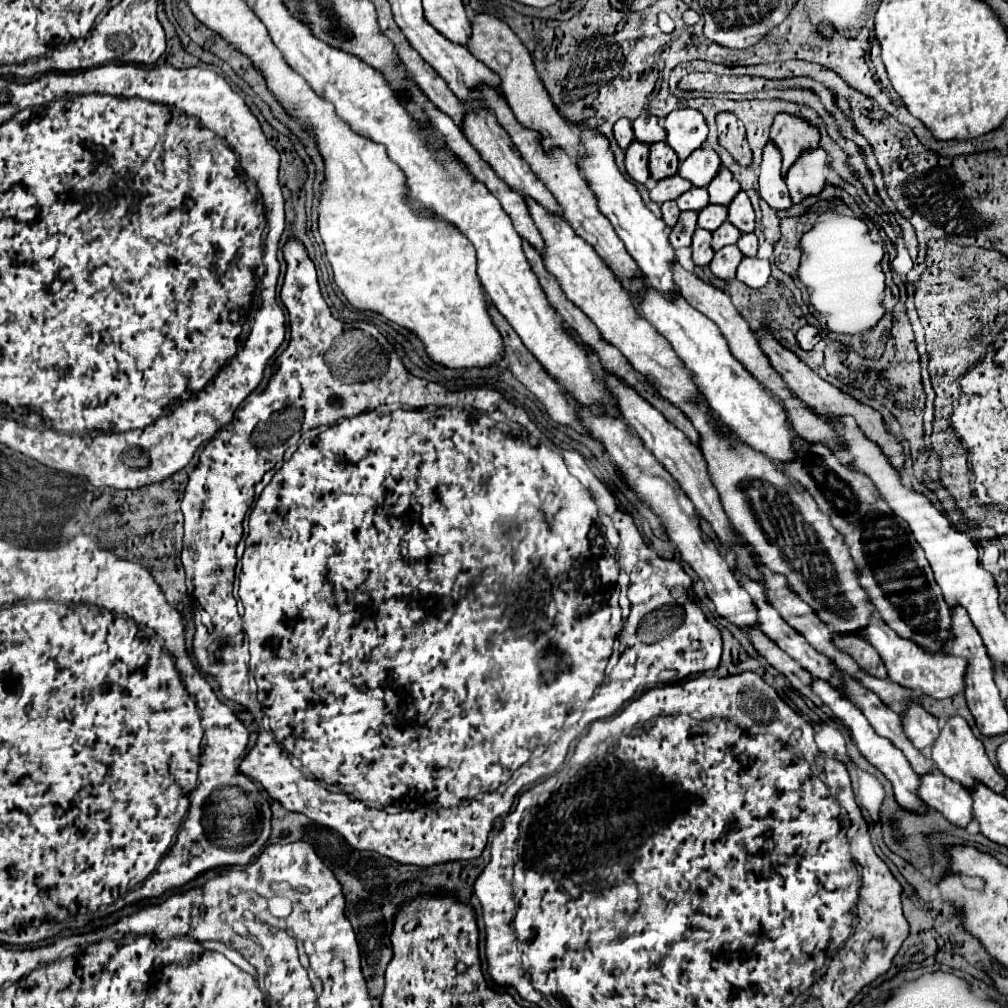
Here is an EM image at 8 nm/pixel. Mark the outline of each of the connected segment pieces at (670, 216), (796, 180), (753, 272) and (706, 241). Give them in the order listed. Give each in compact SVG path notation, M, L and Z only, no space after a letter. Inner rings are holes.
M665 201L665 205L661 205L661 211L663 211L663 221L669 225L669 227L673 227L675 223L677 223L677 219L679 219L679 209L677 209L677 203L675 201Z
M821 145L815 149L805 149L805 153L797 157L797 161L789 167L785 179L793 203L799 203L807 195L817 195L823 189L825 163L827 163L827 153Z
M745 257L737 267L737 279L753 289L763 287L769 281L769 277L771 277L771 267L767 259Z
M697 229L695 235L693 235L691 249L693 249L693 261L695 261L695 265L707 265L707 263L711 263L713 253L715 253L713 247L711 247L711 233L705 231L705 229Z

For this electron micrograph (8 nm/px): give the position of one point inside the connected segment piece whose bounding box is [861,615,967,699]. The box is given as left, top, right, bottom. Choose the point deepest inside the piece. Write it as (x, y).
(909, 664)

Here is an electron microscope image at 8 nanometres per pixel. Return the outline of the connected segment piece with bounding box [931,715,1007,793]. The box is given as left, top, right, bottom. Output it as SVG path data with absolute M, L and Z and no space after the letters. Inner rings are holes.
M947 717L939 729L939 737L933 741L931 745L931 759L937 765L939 771L943 771L947 777L951 777L953 781L959 781L965 789L971 789L975 785L975 781L985 783L987 787L991 787L997 793L1003 793L1005 789L1005 777L995 769L995 765L989 761L985 747L981 743L981 739L977 739L969 727L969 723L963 717Z

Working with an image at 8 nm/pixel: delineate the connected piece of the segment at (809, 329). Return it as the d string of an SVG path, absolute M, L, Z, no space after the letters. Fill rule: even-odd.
M805 325L803 329L797 331L797 343L799 343L801 349L805 349L805 351L811 351L819 341L821 341L819 329L813 327L813 325Z

